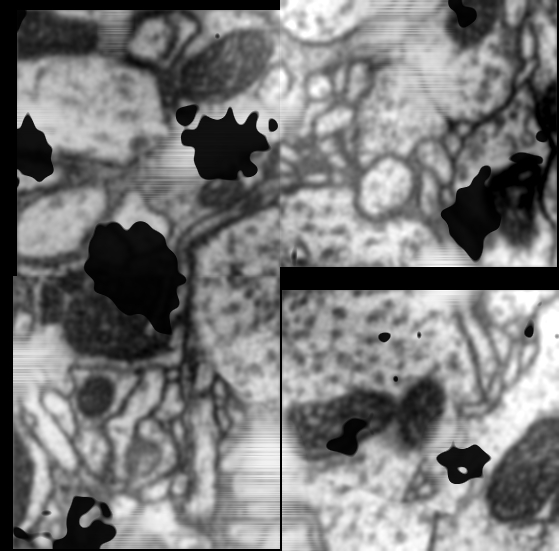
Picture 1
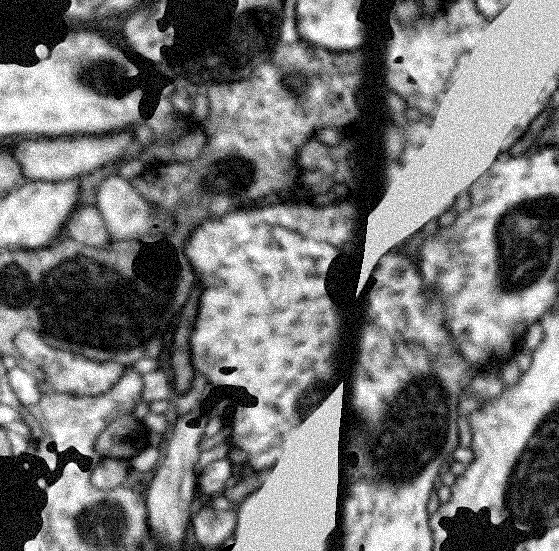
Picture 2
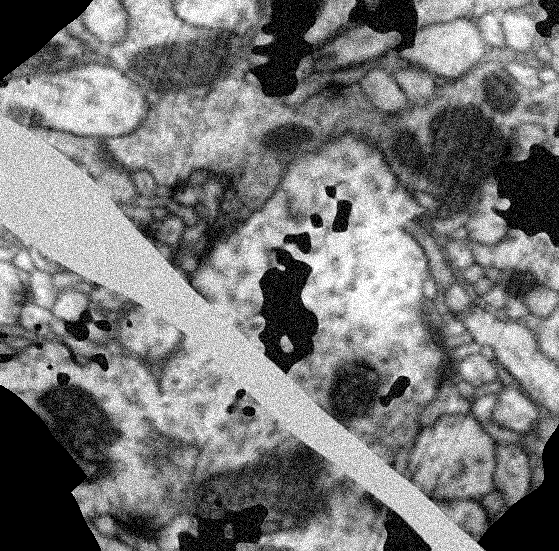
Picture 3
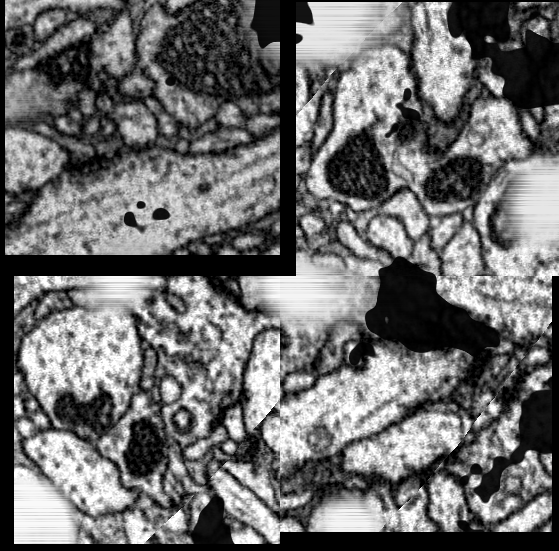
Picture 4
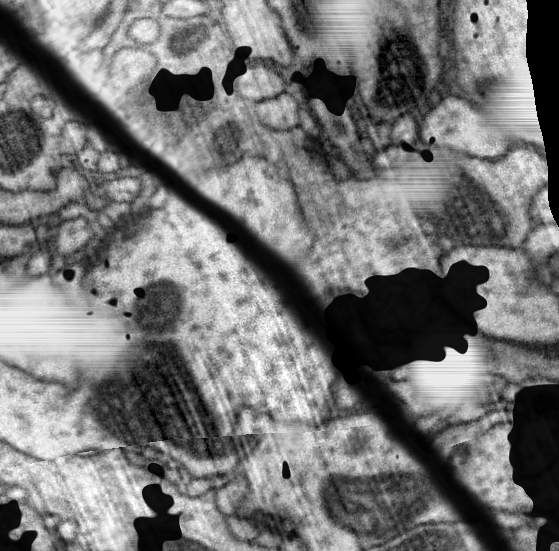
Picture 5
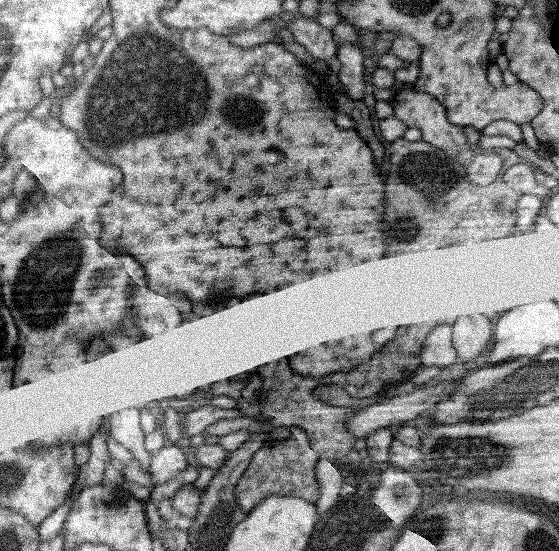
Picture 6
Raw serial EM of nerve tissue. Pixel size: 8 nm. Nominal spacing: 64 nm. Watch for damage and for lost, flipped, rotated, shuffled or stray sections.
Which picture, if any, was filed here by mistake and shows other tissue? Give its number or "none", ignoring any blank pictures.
4

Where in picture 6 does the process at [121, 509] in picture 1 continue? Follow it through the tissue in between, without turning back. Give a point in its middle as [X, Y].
[407, 48]

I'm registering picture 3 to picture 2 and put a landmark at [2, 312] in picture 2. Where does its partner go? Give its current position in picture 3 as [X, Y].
[530, 100]

